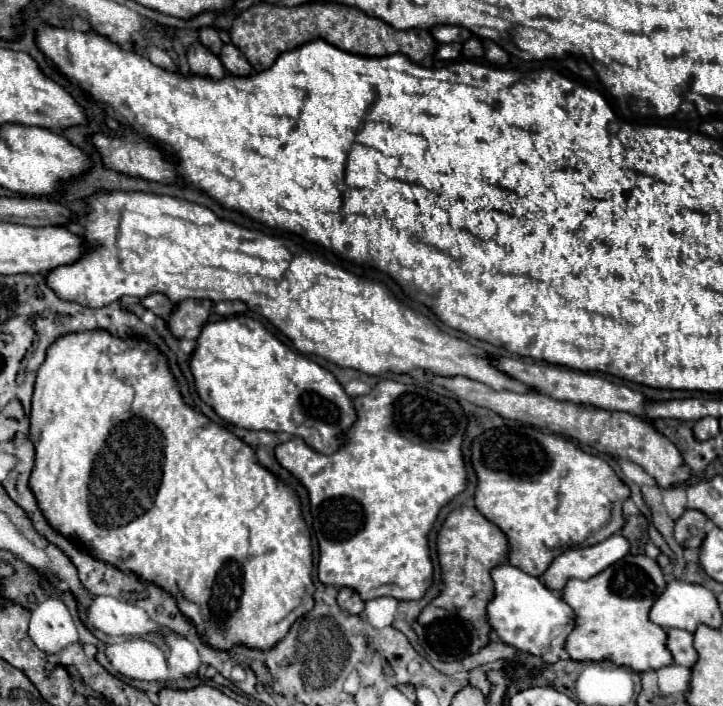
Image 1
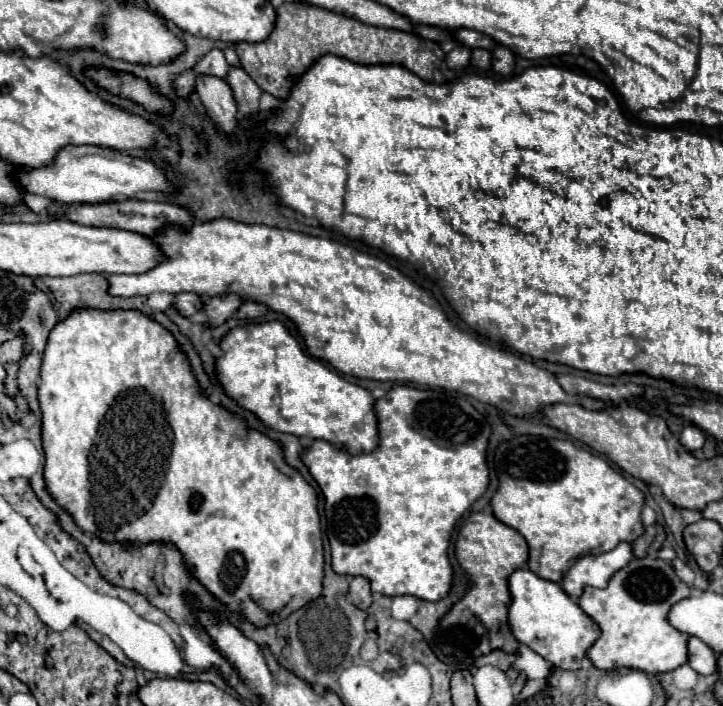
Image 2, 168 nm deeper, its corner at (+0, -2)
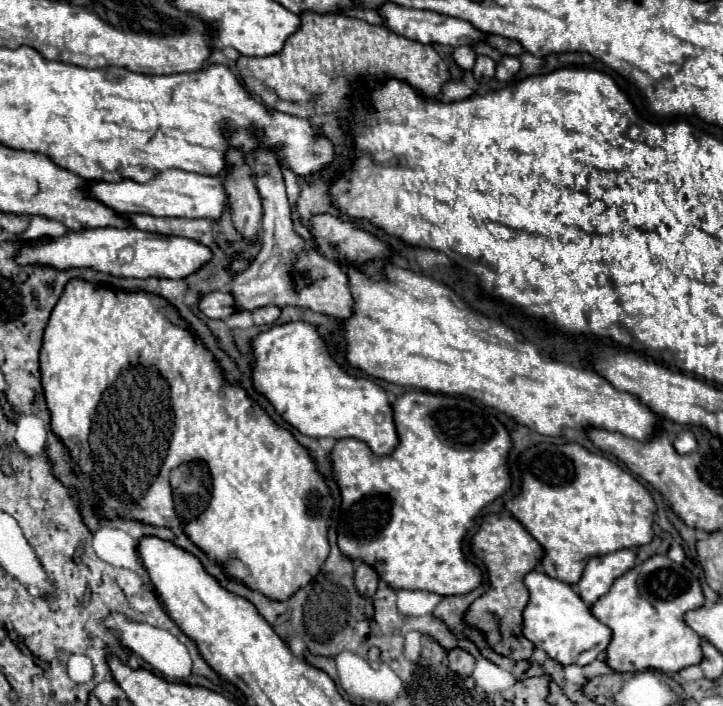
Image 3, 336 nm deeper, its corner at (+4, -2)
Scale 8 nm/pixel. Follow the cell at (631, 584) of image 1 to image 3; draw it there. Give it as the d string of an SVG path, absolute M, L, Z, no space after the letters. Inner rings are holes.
M652 556L636 564L592 606L592 614L614 632L606 650L610 668L616 672L640 672L652 668L670 674L700 664L702 638L684 622L686 612L700 606L704 606L700 580L682 564L672 562L668 556Z

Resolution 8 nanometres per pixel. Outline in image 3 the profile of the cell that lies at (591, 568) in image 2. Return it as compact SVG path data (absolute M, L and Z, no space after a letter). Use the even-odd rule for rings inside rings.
M630 548L606 556L594 556L592 560L588 560L582 580L576 586L580 598L588 604L594 604L600 596L604 596L610 590L616 578L620 578L634 566L636 566L636 552Z

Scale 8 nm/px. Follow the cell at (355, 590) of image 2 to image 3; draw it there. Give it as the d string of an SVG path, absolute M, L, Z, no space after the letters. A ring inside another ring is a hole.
M358 562L358 564L356 564L354 582L356 582L356 588L358 588L358 592L360 592L362 596L372 596L372 594L376 592L376 588L378 588L380 578L378 578L376 570L374 570L370 564Z

